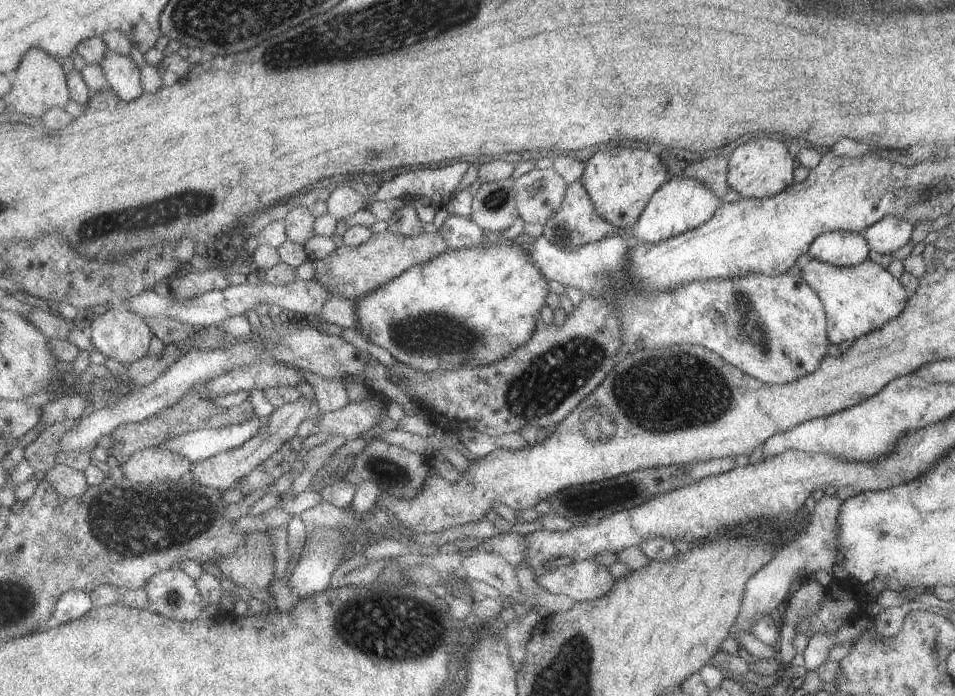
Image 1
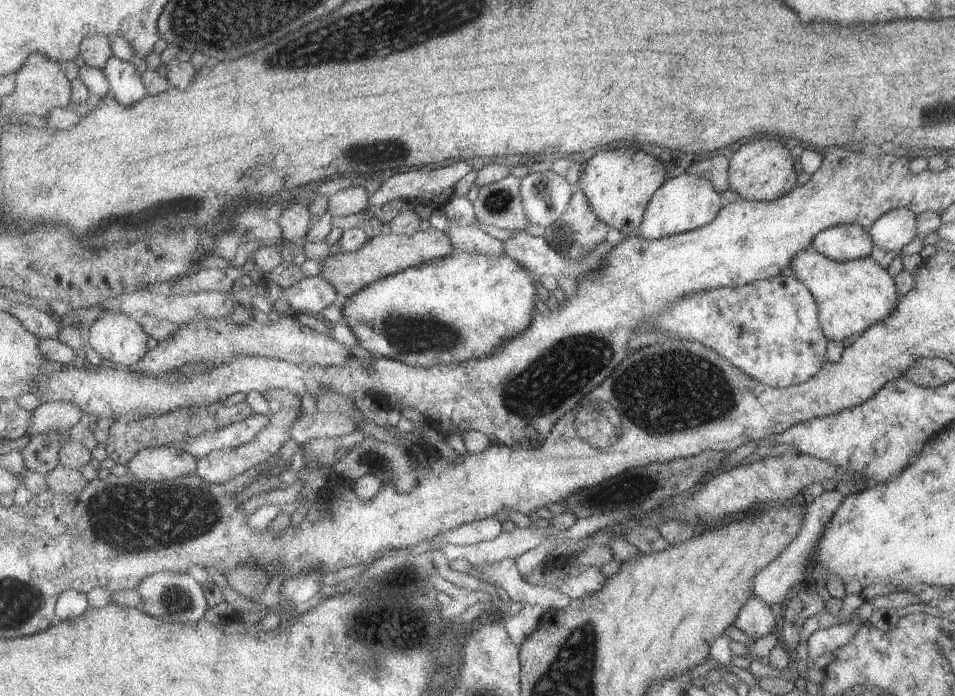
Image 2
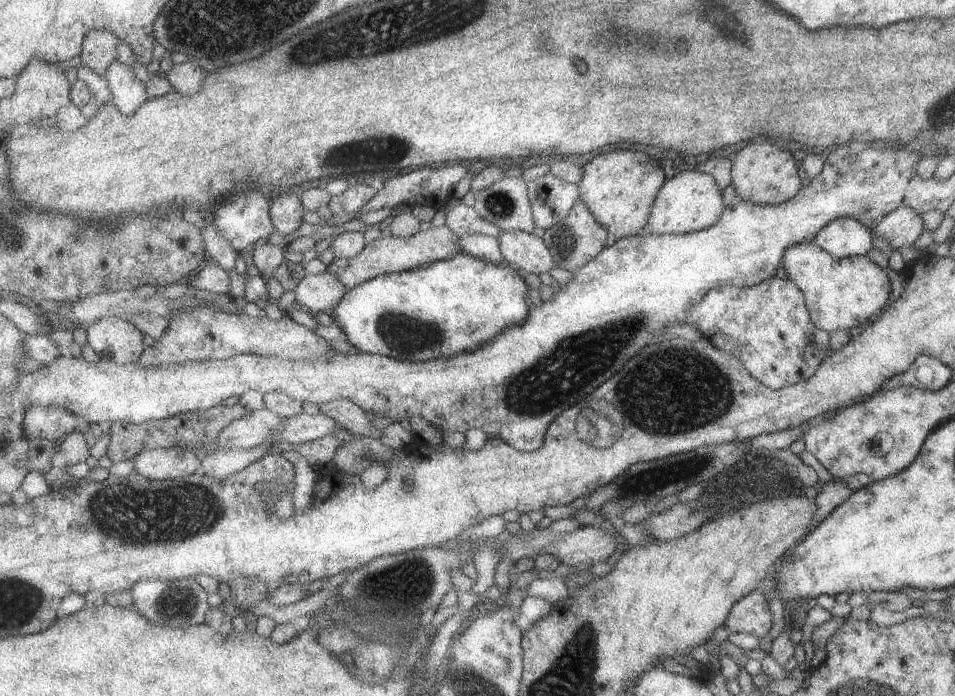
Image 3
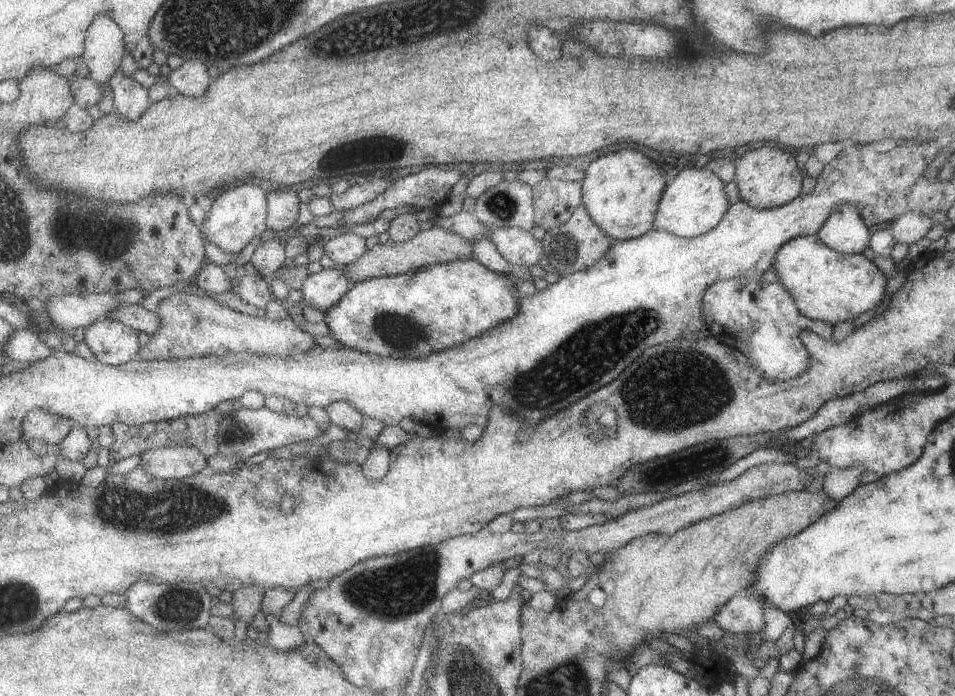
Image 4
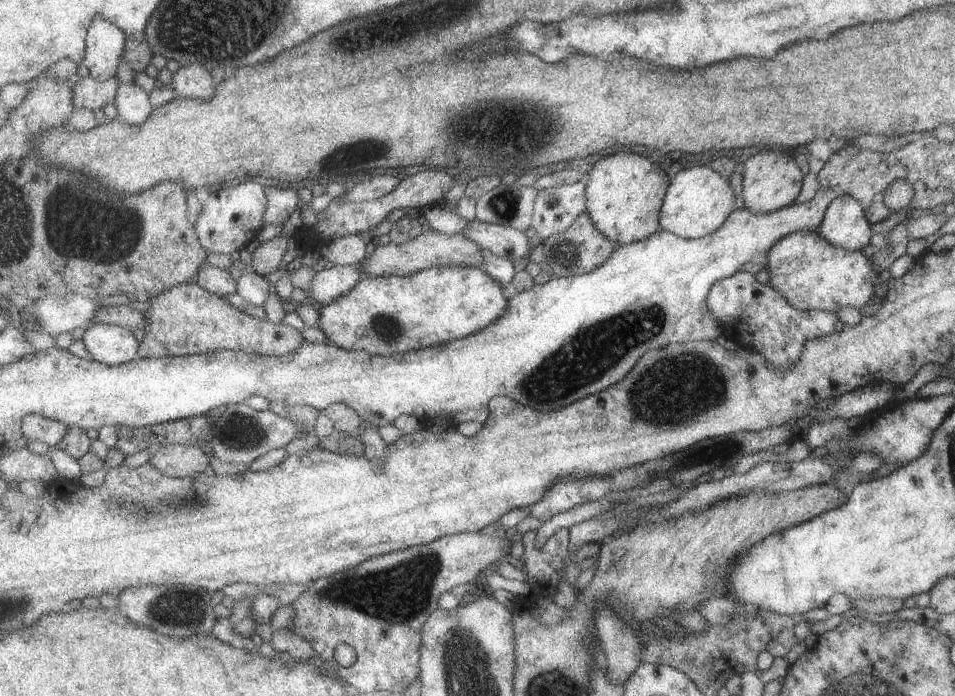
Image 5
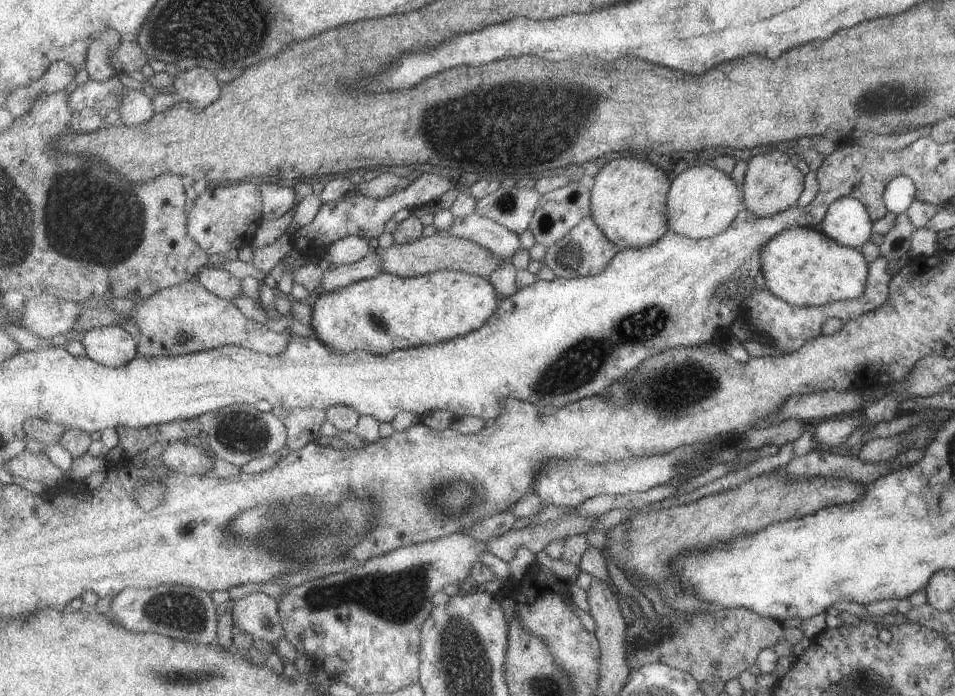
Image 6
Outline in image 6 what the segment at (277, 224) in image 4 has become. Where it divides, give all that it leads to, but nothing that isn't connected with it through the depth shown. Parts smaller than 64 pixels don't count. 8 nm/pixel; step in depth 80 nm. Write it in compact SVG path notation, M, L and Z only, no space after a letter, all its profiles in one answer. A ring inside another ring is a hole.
M262 184L261 194L263 194L264 221L275 221L282 218L295 209L297 204L297 194L293 188L287 186L279 186L279 184Z

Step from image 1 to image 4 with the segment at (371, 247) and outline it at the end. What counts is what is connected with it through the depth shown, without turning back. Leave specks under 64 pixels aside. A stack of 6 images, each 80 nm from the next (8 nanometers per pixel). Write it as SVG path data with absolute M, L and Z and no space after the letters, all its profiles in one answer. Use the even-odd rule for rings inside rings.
M433 226L428 230L419 232L415 238L408 242L394 242L389 240L385 244L376 244L362 258L359 258L354 264L334 264L334 267L343 272L351 282L356 284L374 277L383 277L390 275L408 274L432 266L433 264L451 262L455 260L475 259L473 244L461 234L449 232L445 228Z

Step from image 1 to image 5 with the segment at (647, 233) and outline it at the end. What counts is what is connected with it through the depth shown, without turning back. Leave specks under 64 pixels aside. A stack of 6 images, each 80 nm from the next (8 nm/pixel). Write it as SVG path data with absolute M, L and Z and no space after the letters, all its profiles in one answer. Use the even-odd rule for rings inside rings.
M693 166L670 174L671 180L660 209L658 226L674 236L696 240L716 232L737 208L729 182L710 167Z

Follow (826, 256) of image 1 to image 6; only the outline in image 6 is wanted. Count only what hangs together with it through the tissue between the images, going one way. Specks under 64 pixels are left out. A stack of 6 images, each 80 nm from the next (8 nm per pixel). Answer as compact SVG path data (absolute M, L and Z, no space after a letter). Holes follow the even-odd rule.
M851 196L833 200L817 229L847 248L860 249L869 241L873 222L867 210Z

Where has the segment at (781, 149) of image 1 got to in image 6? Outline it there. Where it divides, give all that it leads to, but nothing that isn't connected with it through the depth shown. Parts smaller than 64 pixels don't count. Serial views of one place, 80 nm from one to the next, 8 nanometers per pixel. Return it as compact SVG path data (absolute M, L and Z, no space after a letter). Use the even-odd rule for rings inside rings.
M777 150L757 154L747 161L743 180L742 208L757 217L767 217L796 206L803 189L804 176L797 170L794 157Z

